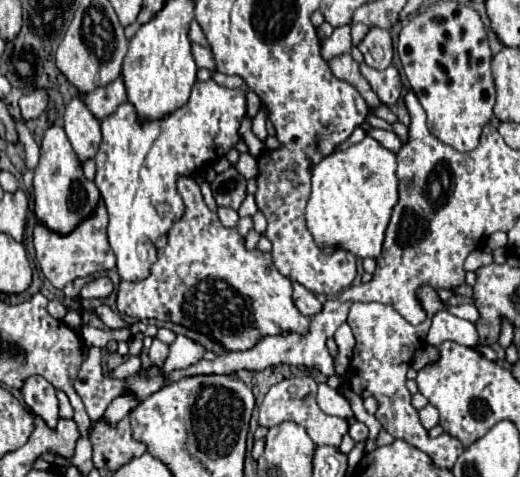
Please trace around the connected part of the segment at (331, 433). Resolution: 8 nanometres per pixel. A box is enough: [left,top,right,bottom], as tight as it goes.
[259,377,347,445]

